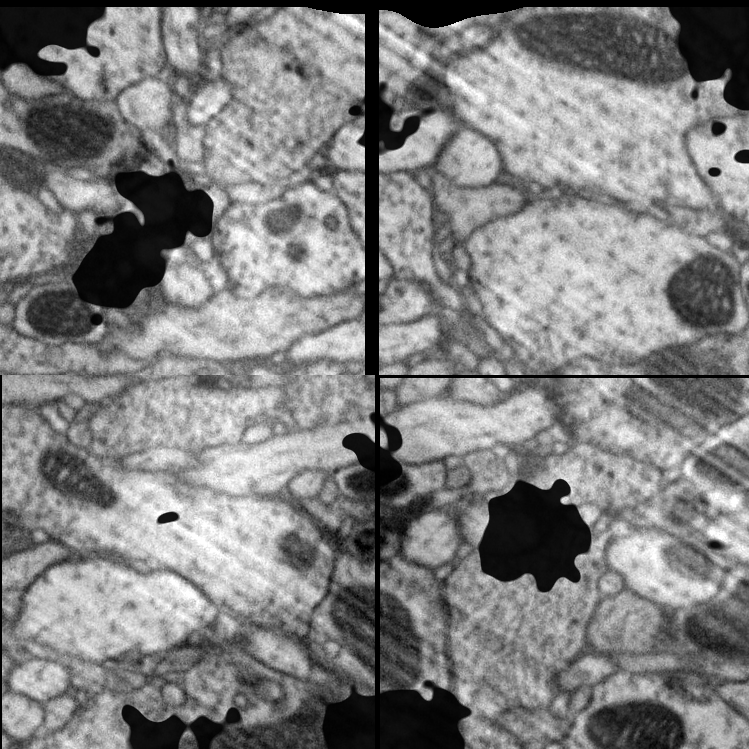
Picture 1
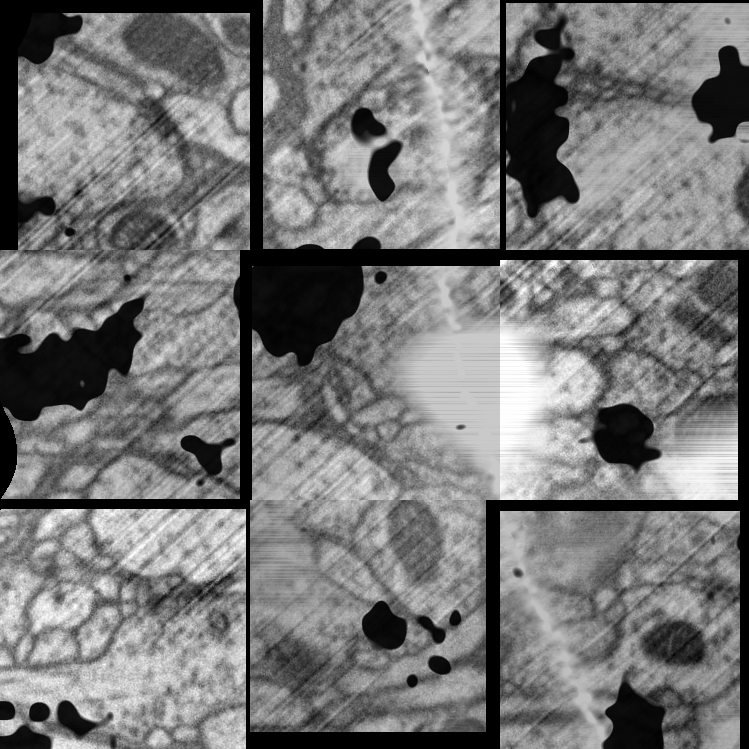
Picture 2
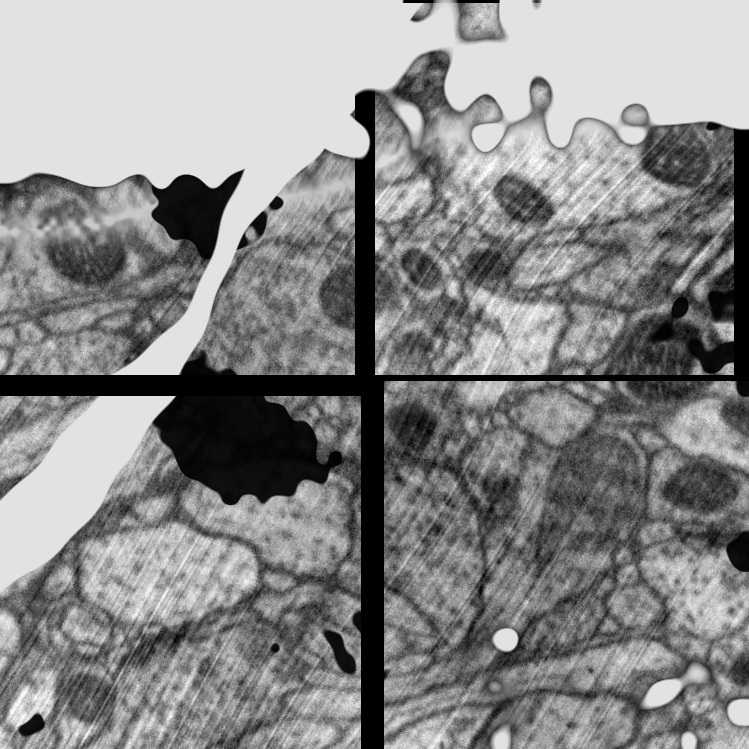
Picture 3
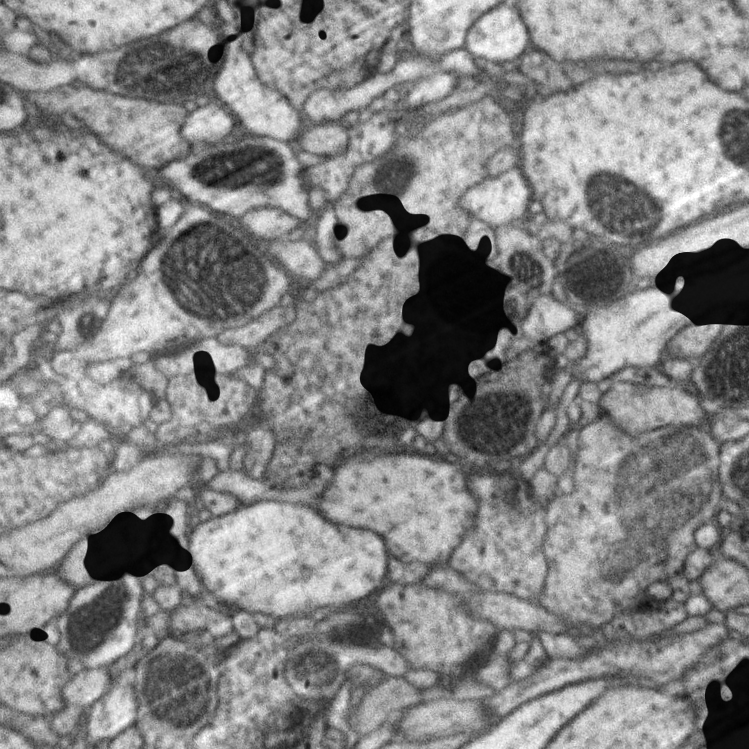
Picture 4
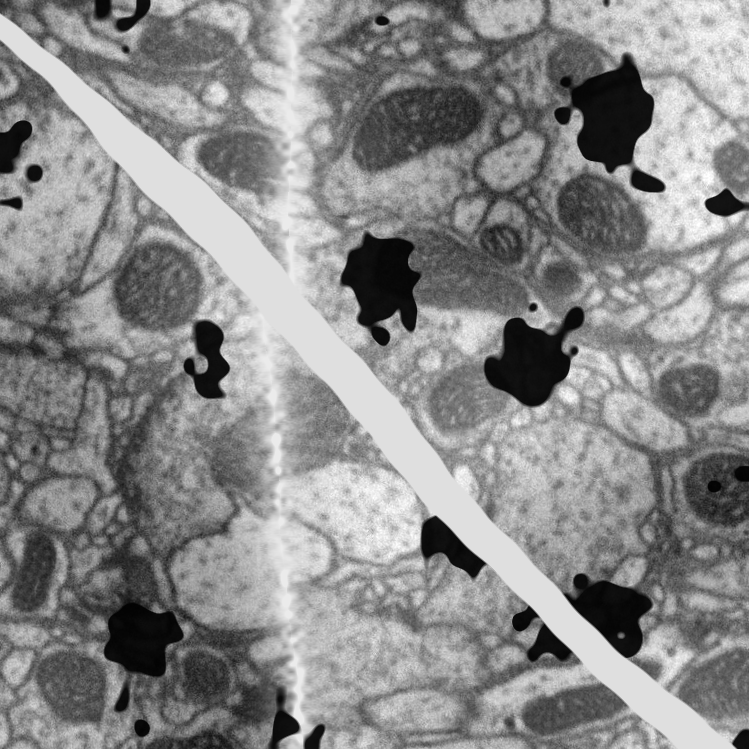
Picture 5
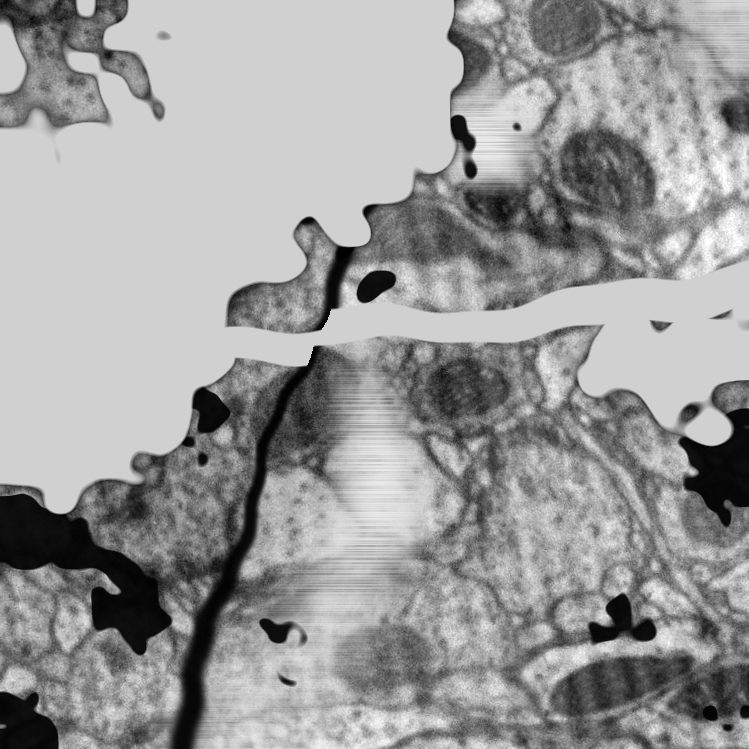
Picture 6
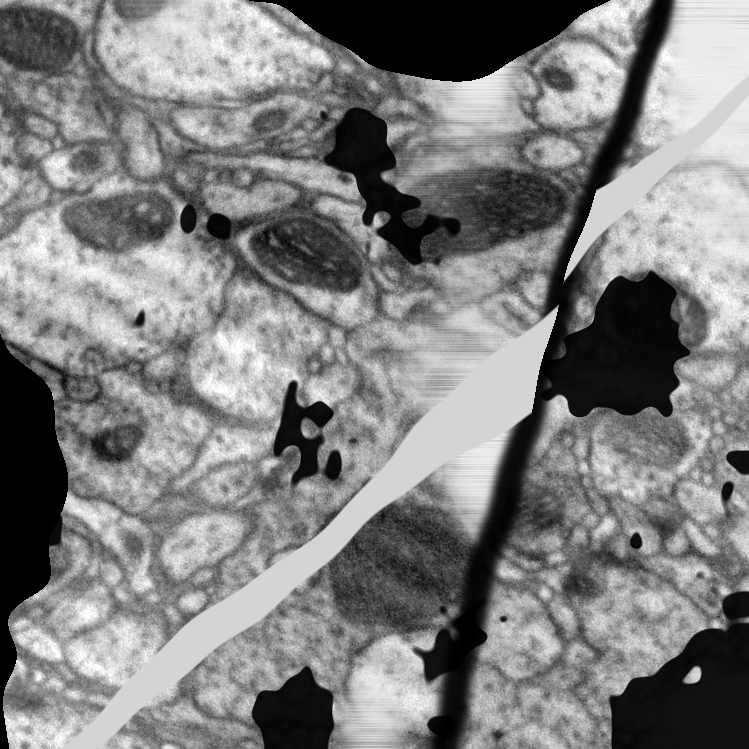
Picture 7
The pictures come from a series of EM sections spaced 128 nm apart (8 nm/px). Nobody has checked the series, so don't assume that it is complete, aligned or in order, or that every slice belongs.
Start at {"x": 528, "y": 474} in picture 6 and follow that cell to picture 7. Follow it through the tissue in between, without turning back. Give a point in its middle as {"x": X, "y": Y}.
{"x": 650, "y": 632}

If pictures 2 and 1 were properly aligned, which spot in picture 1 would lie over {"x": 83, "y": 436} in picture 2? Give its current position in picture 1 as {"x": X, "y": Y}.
{"x": 42, "y": 527}

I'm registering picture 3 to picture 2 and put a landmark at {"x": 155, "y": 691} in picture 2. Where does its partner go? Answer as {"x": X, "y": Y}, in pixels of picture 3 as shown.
{"x": 151, "y": 743}

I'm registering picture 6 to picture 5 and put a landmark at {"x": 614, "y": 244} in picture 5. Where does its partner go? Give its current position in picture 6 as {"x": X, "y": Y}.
{"x": 607, "y": 200}

